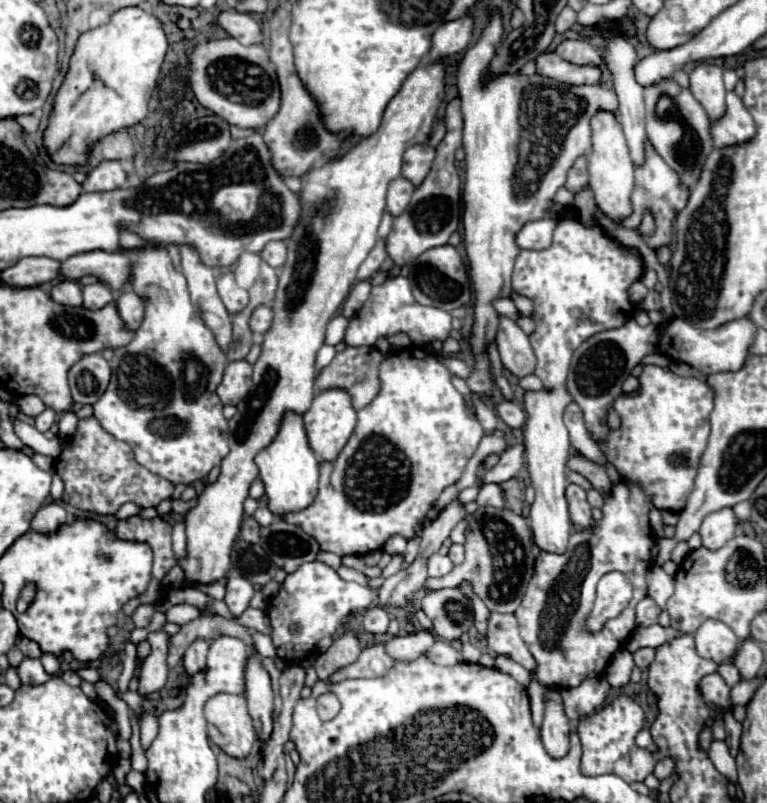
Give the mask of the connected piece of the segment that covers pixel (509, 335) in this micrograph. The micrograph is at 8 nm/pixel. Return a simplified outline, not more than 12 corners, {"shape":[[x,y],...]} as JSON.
{"shape":[[498,316],[496,346],[504,368],[516,376],[534,372],[528,336]]}

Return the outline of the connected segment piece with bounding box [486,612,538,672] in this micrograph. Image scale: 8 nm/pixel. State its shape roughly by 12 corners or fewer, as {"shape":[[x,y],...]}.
{"shape":[[492,612],[488,646],[526,670],[536,660],[518,634],[512,614]]}

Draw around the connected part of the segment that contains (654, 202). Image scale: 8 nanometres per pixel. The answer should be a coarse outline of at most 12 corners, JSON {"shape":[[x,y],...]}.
{"shape":[[650,140],[636,170],[632,214],[618,224],[638,232],[650,212],[652,250],[670,246],[672,224],[690,190]]}

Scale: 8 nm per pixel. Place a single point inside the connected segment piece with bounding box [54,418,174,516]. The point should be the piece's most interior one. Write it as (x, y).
(100, 474)

